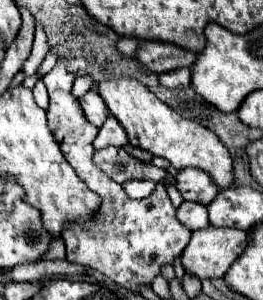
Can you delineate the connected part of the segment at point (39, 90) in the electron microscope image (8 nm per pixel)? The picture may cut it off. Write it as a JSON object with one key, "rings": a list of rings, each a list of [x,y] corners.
{"rings":[[[39,80],[33,88],[33,94],[35,94],[35,102],[41,106],[41,108],[47,108],[49,106],[49,96],[47,96],[47,88],[45,84]]]}

